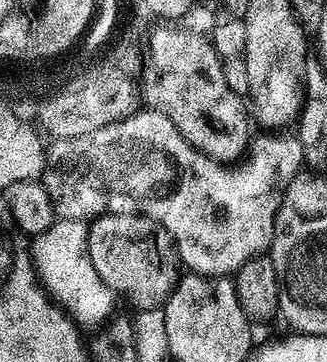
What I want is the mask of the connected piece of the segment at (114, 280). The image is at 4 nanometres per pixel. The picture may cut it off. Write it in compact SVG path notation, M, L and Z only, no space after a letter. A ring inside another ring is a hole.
M106 213L103 217L96 217L88 225L88 255L92 259L92 267L96 267L96 275L100 275L100 279L104 279L104 283L112 290L119 298L122 297L130 305L135 305L135 310L145 311L148 309L162 309L169 299L170 293L178 286L178 278L180 276L180 262L178 260L178 250L174 248L174 240L168 235L168 231L164 231L160 227L158 221L153 221L147 217L136 215L120 215L118 213Z

